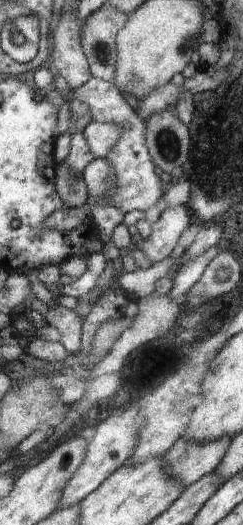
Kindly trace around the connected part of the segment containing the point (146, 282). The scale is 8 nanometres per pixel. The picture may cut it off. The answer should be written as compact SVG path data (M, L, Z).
M167 257L151 264L151 267L135 272L126 272L116 277L117 283L126 292L136 295L138 298L145 297L154 291L157 281L171 272L173 261Z

